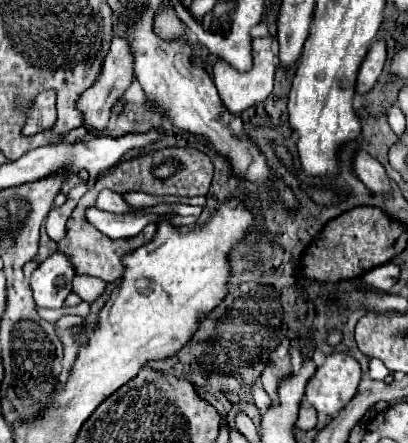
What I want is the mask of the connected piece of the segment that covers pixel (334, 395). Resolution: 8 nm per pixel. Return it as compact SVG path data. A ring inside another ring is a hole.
M342 352L330 354L306 386L306 400L328 416L338 414L358 392L360 364Z

